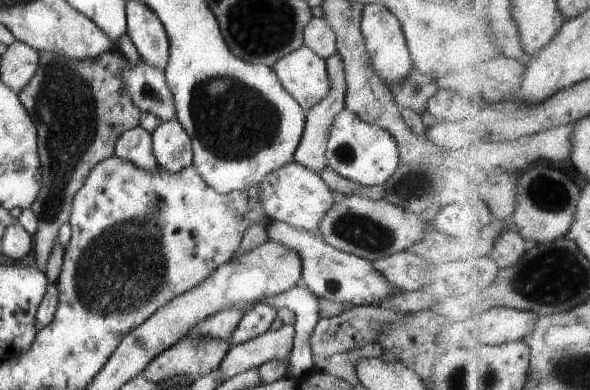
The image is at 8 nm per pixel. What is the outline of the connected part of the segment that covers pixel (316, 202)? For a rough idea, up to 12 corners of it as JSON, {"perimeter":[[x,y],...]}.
{"perimeter":[[295,162],[260,189],[271,218],[314,233],[339,197]]}

